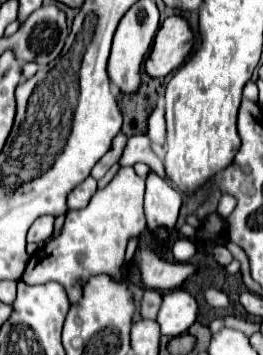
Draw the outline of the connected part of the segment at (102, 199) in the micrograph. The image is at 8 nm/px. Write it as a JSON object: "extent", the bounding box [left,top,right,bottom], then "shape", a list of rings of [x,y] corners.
{"extent":[21,168,145,302],"shape":[[[121,168],[105,188],[95,192],[87,208],[67,212],[59,238],[47,242],[31,256],[21,280],[27,284],[45,284],[55,280],[67,288],[71,302],[81,298],[81,284],[93,274],[109,274],[123,280],[121,266],[125,264],[127,240],[131,236],[139,236],[145,228],[143,194],[145,180],[137,176],[133,168]]]}

